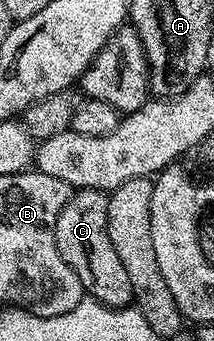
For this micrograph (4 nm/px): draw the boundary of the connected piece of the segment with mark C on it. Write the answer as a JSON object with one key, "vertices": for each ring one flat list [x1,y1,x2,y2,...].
{"vertices":[[91,187,75,190,64,205,55,227,56,249,83,283,85,294,106,307,129,307,133,304,132,281,112,249,108,237,108,195]]}

